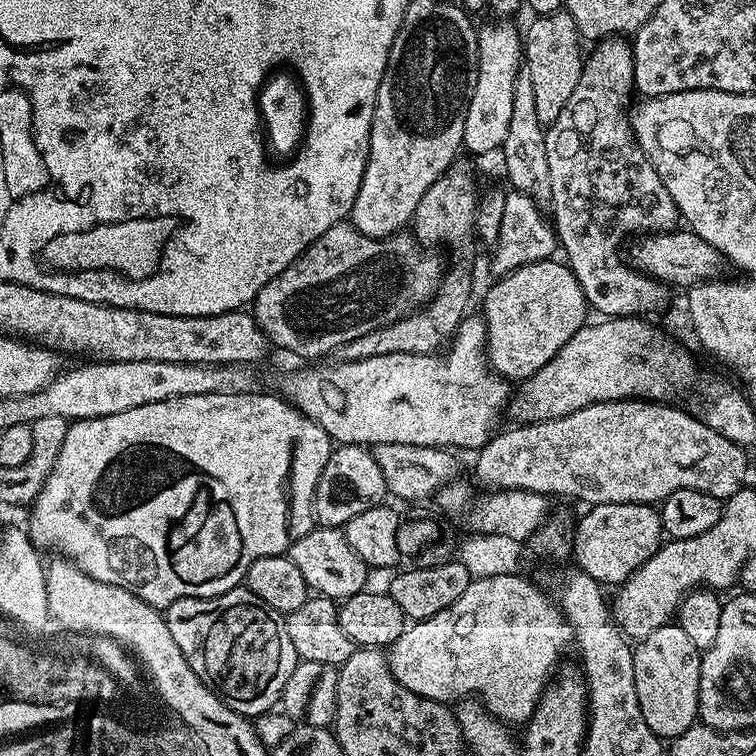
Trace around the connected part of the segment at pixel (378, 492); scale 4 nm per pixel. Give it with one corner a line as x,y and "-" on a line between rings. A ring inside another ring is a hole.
341,444
333,447
330,458
318,480
318,490
314,498
317,521
326,528
340,528
354,514
362,514
371,508
381,507
384,496
389,495
382,466
378,466
376,453
371,447
362,444

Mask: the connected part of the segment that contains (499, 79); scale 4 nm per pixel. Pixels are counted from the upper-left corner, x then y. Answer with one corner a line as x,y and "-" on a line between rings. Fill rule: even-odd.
492,22
481,27
476,34
478,42
478,78
474,86
474,94
470,98
470,106
466,110
466,126
464,127
463,147
468,148
476,156
484,156
487,152
503,149
506,130
510,130
510,113
514,107
514,78
518,78
518,70
524,59
524,42
521,29
516,29
512,22

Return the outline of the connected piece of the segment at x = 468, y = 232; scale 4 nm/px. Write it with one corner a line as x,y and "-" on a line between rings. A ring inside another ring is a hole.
453,163
451,168
447,168
437,178
434,186
430,186
430,190
426,190
426,194
422,194
422,202
418,202
418,210
414,210
410,228
421,245
436,246
432,244
449,244
454,251
460,252
463,248
470,247
472,240
474,244
474,225
478,207
478,192
475,192
476,180
468,173
467,166
460,163

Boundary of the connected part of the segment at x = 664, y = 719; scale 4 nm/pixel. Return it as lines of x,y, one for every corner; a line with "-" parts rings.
679,623
663,624
658,630
654,630
649,636
643,637
634,648
634,686
638,689
638,706
642,706
642,718
646,718
646,726
654,730
654,734
661,738
671,738
690,730
698,722
700,715
700,662
702,650
694,646
694,642
686,635
686,630
682,630

